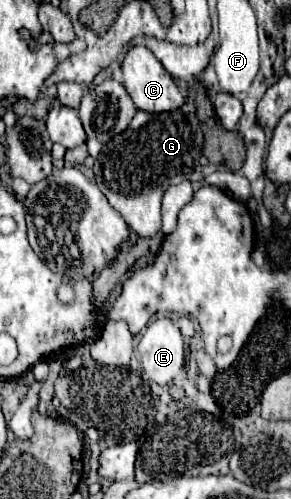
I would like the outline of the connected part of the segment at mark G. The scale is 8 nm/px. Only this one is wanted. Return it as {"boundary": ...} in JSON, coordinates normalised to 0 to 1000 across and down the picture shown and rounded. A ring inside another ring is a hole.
{"boundary":[[[474,222],[440,251],[433,263],[378,279],[371,287],[351,291],[344,311],[330,315],[323,327],[323,355],[330,371],[371,399],[371,407],[419,431],[419,439],[440,447],[440,459],[460,463],[474,475],[529,475],[550,455],[550,407],[557,391],[584,371],[612,371],[625,363],[687,363],[687,315],[694,315],[694,295],[701,295],[701,271],[694,255],[674,238],[674,230],[639,230],[632,222],[591,222],[591,226],[502,226]]]}

